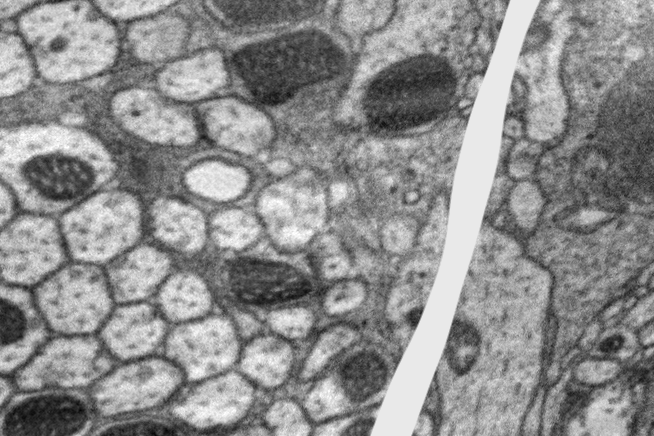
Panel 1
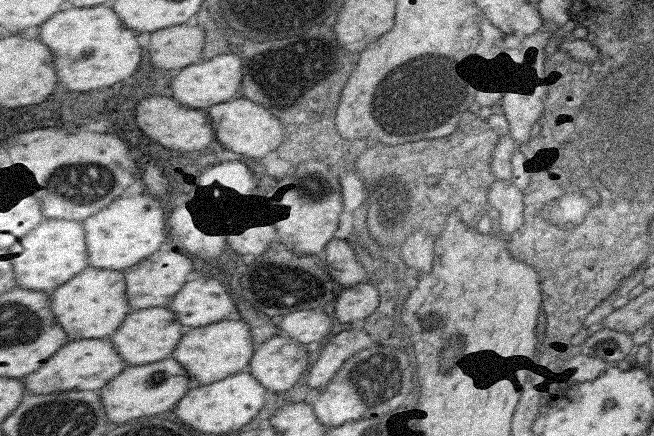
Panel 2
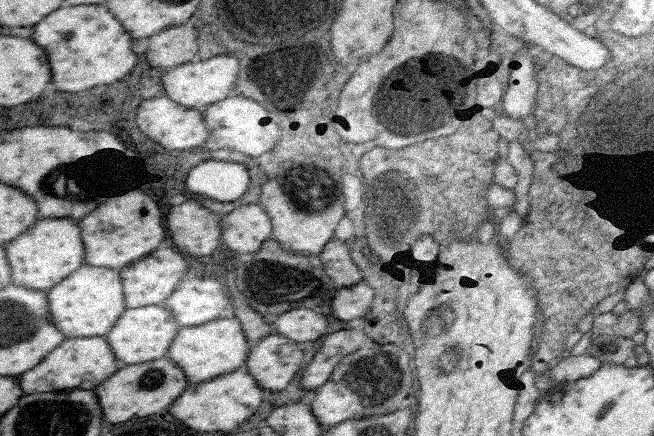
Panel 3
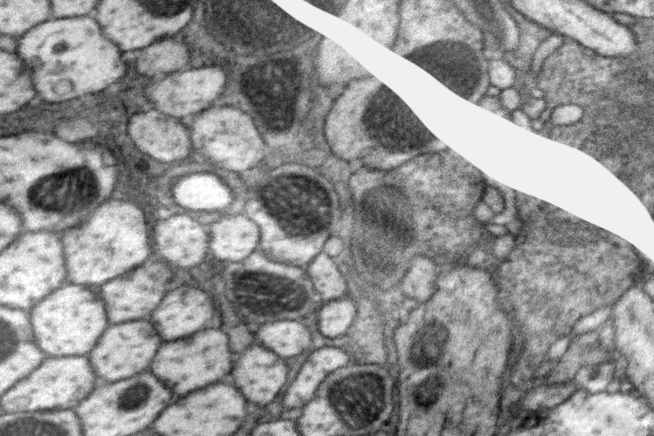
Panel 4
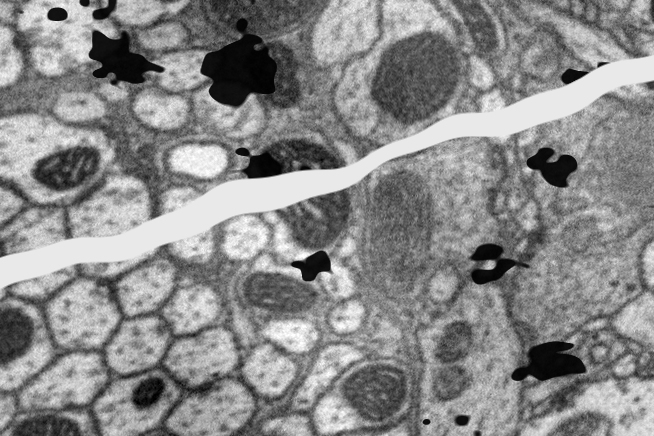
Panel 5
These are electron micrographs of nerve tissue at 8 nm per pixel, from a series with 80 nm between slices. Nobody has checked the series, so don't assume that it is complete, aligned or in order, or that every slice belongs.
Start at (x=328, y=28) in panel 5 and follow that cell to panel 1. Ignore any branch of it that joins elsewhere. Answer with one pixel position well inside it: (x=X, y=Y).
(x=370, y=3)

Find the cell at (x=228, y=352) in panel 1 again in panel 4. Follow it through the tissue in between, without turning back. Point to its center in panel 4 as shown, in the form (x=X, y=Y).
(x=197, y=363)

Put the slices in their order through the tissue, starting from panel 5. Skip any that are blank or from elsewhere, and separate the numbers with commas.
5, 4, 3, 2, 1

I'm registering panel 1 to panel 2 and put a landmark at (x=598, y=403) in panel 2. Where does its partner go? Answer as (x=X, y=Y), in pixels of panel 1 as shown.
(x=602, y=404)

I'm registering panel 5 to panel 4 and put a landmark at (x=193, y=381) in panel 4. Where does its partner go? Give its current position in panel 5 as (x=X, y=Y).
(x=207, y=377)

